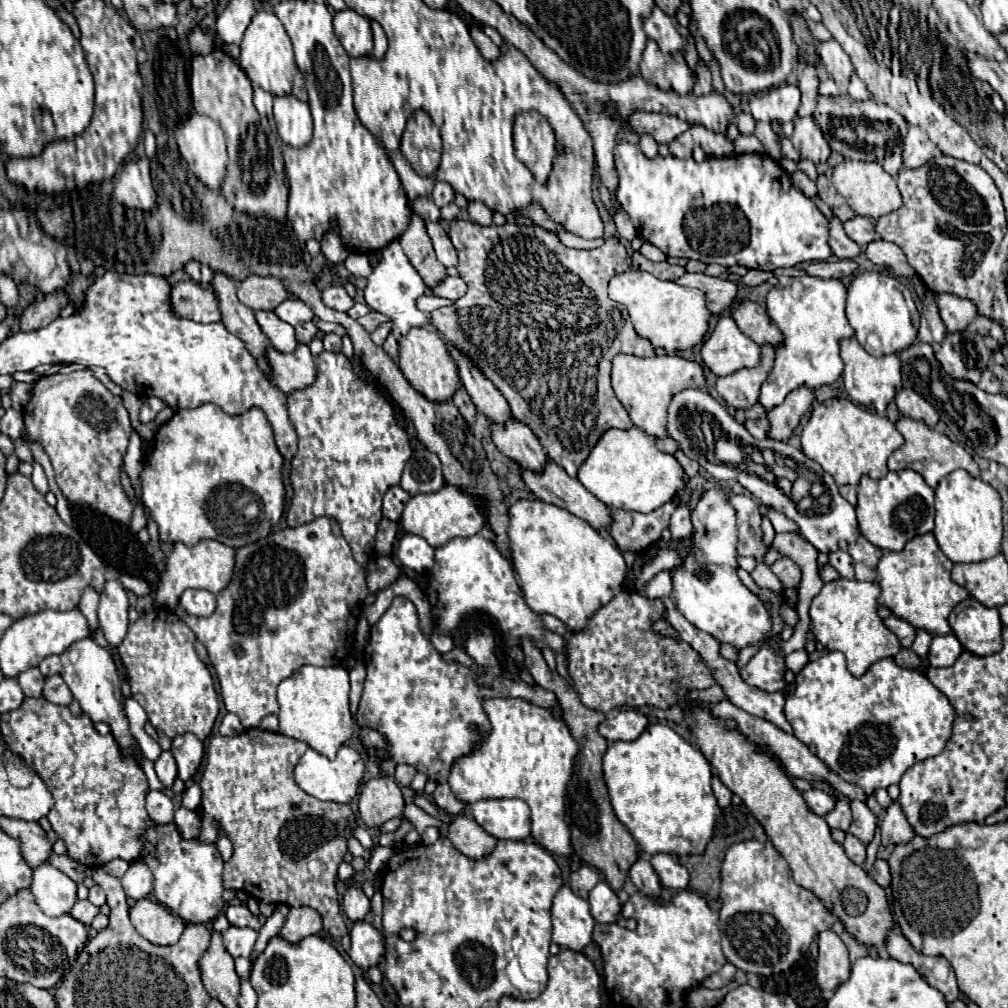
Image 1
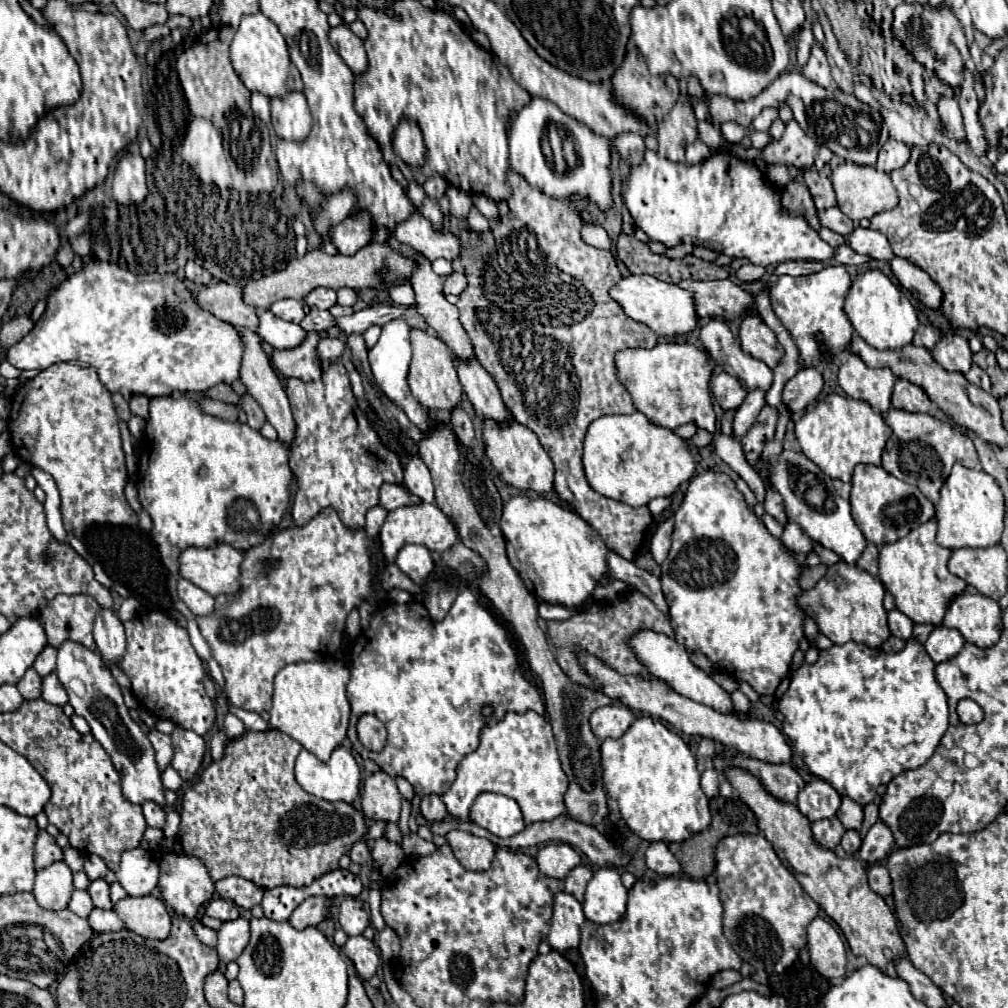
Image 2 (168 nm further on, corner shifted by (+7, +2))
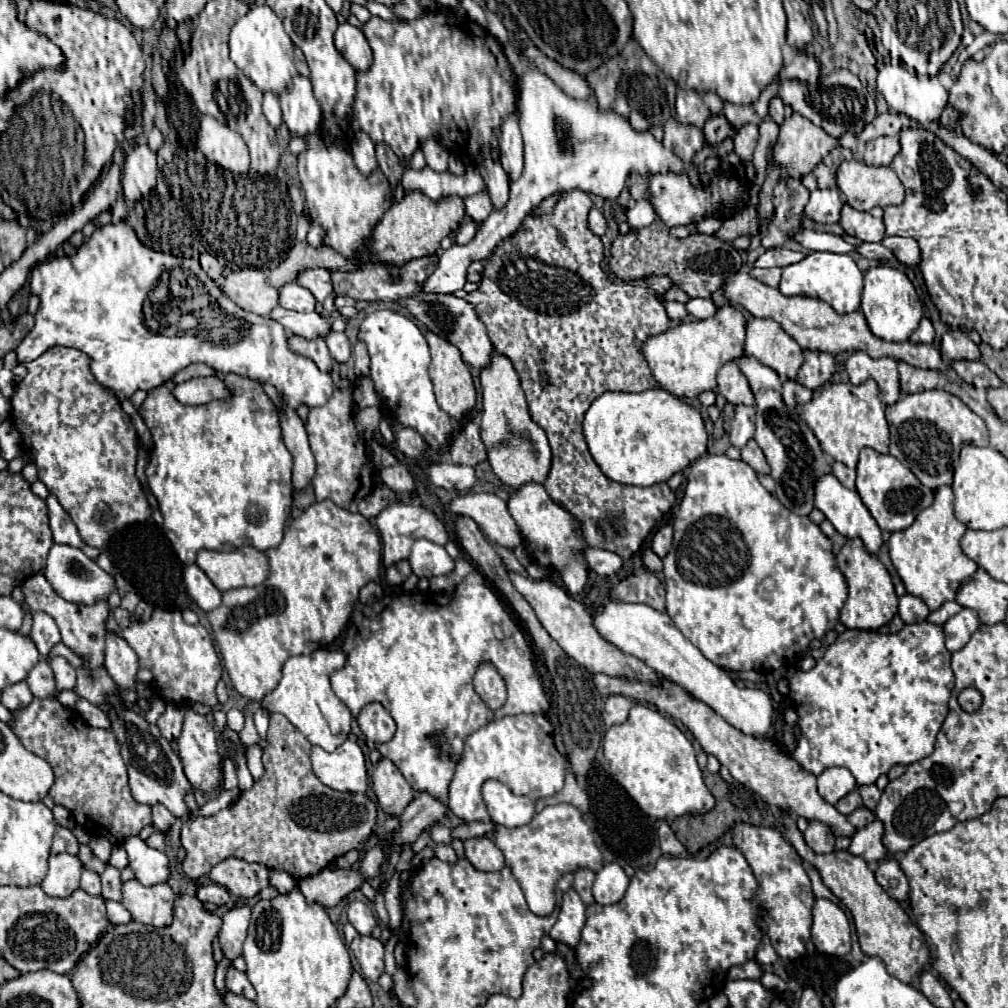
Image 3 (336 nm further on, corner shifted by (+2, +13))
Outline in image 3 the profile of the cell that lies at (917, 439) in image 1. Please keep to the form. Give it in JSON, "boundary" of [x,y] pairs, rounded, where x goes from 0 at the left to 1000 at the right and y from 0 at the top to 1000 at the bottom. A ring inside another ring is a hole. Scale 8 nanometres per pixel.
{"boundary":[[[938,387],[895,391],[889,401],[879,405],[879,417],[883,421],[883,450],[899,460],[899,464],[903,464],[907,472],[925,486],[944,480],[946,458],[956,440],[980,442],[976,417]]]}

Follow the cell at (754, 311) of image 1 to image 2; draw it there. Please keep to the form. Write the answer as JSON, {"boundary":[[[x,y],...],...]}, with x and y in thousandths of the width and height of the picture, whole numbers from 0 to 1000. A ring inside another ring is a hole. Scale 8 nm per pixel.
{"boundary":[[[741,311],[733,324],[733,336],[735,346],[749,356],[761,360],[765,366],[773,360],[777,354],[777,346],[773,344],[773,338],[769,330],[759,322],[759,318],[751,311]]]}

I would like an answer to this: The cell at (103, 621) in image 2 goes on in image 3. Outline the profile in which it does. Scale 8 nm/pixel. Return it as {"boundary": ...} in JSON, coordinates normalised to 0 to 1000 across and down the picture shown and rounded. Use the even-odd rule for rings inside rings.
{"boundary":[[[107,629],[105,631],[105,657],[103,663],[107,671],[117,679],[117,685],[135,685],[135,669],[137,669],[137,651],[125,639],[125,635]]]}

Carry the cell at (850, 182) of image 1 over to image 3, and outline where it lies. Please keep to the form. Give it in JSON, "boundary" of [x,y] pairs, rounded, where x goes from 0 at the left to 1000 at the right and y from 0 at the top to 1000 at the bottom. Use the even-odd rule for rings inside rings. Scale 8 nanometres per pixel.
{"boundary":[[[853,159],[831,165],[831,187],[849,208],[863,210],[867,204],[891,204],[897,200],[897,185],[883,165],[859,165]]]}

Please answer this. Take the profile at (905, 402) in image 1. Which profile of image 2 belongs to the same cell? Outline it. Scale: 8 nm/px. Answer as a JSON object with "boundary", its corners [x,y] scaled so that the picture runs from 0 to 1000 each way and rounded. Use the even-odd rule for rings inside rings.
{"boundary":[[[890,376],[884,400],[888,406],[896,406],[902,410],[922,410],[924,408],[924,398],[916,390],[916,386],[912,386],[910,382],[898,376]]]}

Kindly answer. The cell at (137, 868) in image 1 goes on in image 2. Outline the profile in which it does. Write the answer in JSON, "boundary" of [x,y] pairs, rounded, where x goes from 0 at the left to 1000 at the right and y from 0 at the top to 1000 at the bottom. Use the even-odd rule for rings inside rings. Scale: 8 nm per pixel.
{"boundary":[[[144,842],[124,844],[120,848],[116,874],[128,888],[148,888],[156,880],[158,858]]]}

